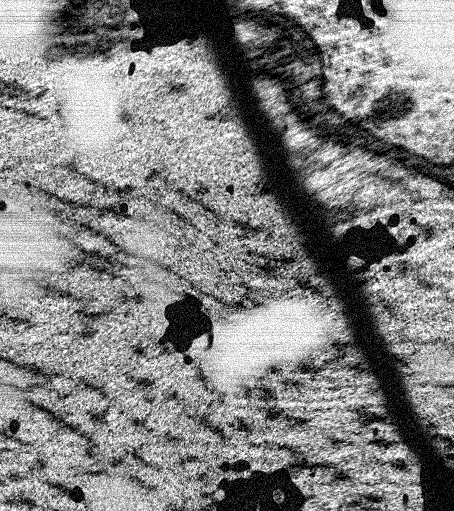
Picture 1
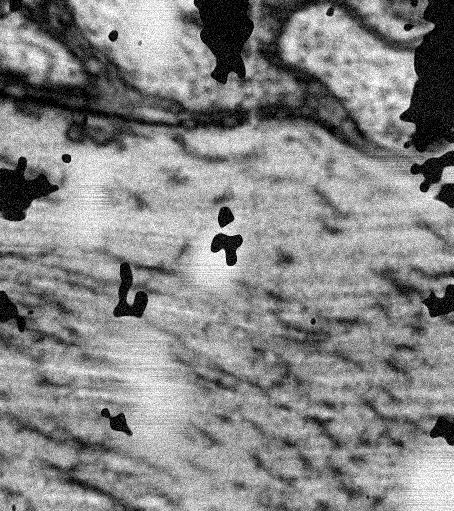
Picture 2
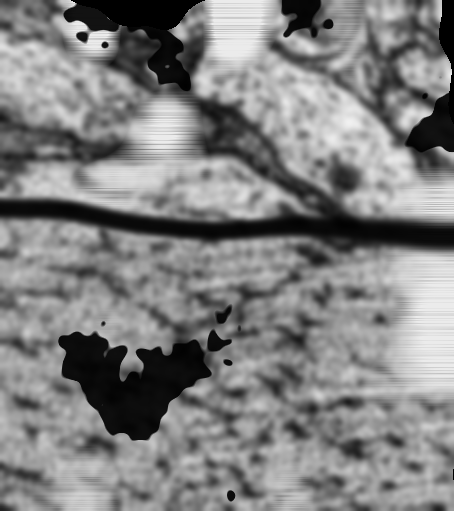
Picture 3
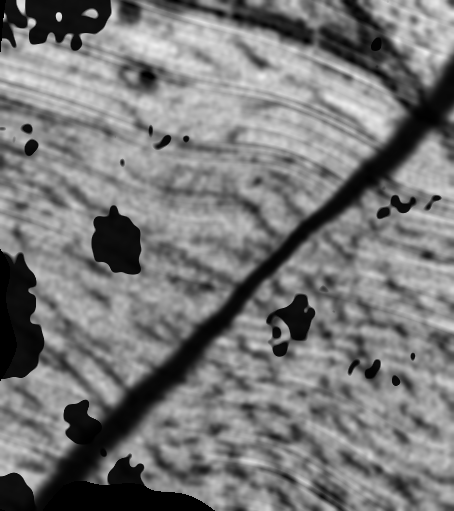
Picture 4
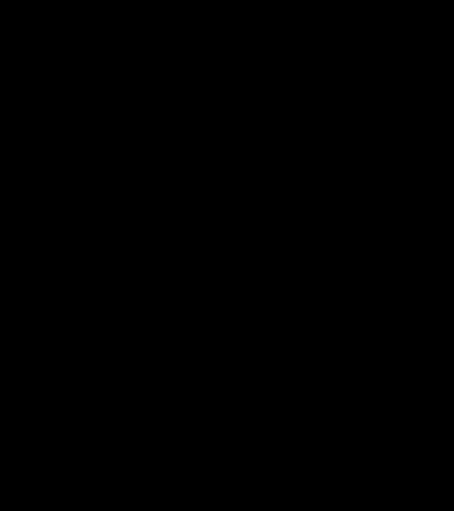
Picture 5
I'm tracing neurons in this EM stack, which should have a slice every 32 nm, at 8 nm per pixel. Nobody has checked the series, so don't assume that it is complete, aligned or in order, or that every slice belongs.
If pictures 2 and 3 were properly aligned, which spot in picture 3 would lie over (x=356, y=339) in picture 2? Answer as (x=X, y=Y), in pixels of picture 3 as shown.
(x=274, y=313)

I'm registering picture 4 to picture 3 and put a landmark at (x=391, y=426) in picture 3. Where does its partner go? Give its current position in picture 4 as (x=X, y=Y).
(x=406, y=363)

